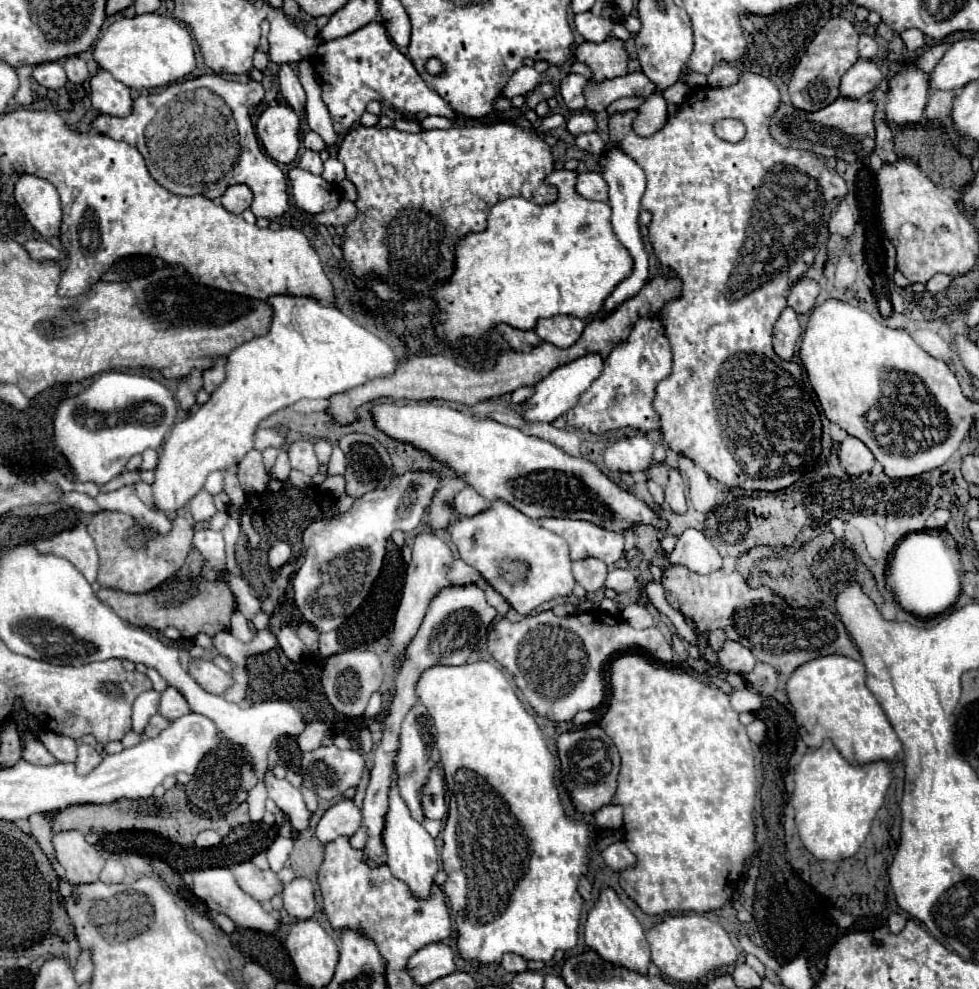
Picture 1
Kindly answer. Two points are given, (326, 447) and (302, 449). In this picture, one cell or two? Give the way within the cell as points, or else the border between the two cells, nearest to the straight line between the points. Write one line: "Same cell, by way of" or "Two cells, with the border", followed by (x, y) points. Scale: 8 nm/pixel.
Two cells, with the border (314, 440), (314, 452), (316, 453), (316, 456), (318, 457), (318, 460), (321, 462), (321, 464)

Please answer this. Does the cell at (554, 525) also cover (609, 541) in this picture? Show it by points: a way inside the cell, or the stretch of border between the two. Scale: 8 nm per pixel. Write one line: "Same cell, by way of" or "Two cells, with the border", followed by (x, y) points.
Same cell, by way of (581, 532), (592, 543), (606, 548)

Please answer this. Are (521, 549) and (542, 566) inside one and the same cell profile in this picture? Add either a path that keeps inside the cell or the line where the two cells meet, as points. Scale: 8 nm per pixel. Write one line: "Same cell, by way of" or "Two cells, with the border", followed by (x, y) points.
Same cell, by way of (533, 559)

